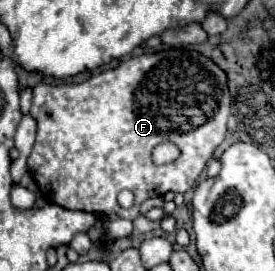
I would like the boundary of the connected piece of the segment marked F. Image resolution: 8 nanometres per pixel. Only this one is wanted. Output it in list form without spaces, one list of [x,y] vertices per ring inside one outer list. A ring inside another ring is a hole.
[[[183,48],[139,54],[119,62],[117,68],[91,74],[85,82],[41,82],[33,88],[31,116],[37,120],[37,140],[27,168],[43,196],[53,204],[69,210],[103,212],[107,218],[121,216],[135,220],[145,198],[163,196],[165,192],[187,192],[193,186],[227,134],[229,112],[231,94],[227,88],[227,74],[211,58]],[[167,140],[179,146],[181,156],[171,164],[157,166],[151,160],[151,150]],[[121,190],[131,190],[135,194],[135,204],[127,210],[117,204],[117,194]]]

